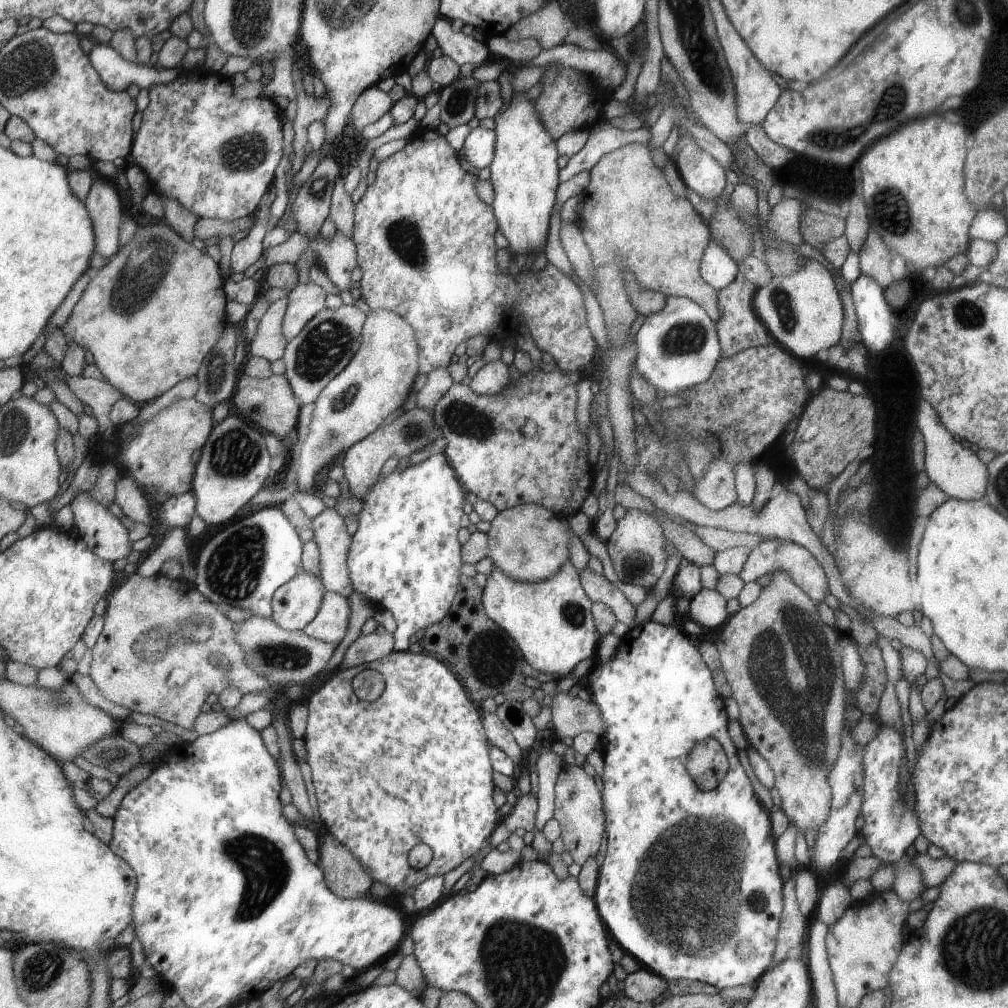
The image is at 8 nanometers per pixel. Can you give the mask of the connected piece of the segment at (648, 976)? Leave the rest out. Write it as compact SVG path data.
M644 967L629 974L624 980L625 995L634 1002L655 1002L656 998L664 996L667 989L665 978Z

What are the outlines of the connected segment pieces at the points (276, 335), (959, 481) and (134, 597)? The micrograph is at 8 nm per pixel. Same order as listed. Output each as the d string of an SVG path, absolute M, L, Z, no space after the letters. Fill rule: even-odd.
M288 298L273 301L268 312L261 318L256 334L249 345L249 355L262 357L272 362L280 360L286 350L286 338L282 334L284 315L288 306Z
M920 400L916 406L917 430L920 430L925 442L925 471L932 483L936 484L949 498L958 500L978 500L985 498L988 484L988 467L977 453L967 444L951 436L942 424L934 408L926 400Z
M134 573L127 582L117 585L108 597L105 628L93 648L91 677L94 682L111 701L130 708L132 713L150 715L190 731L194 731L200 708L210 694L219 695L229 687L241 690L244 695L266 690L271 686L270 680L246 662L246 651L236 637L238 624L224 614L214 614L216 605L184 578L172 580L161 573L149 577ZM226 636L232 648L222 646Z

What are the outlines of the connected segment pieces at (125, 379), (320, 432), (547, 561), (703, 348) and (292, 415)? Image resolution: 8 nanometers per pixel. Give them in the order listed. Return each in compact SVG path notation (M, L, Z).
M154 224L154 226L143 226L140 230L130 238L130 242L120 249L120 252L111 258L102 270L93 273L92 279L85 290L82 298L75 306L73 313L64 325L67 331L67 337L70 341L76 342L83 346L91 355L91 361L99 367L103 375L110 384L113 384L128 396L134 402L153 402L164 392L167 392L178 382L190 378L197 374L198 369L204 364L205 358L210 350L221 338L221 334L226 328L226 294L224 294L224 282L220 276L220 266L216 260L212 259L205 250L199 250L194 247L191 242L188 242L182 235L167 224Z
M371 309L366 316L362 328L362 343L358 352L348 362L348 366L339 372L322 390L313 402L312 422L308 424L308 434L293 448L288 465L296 463L296 481L294 487L302 492L312 492L314 476L329 462L333 462L340 452L349 449L356 442L360 442L384 422L384 419L408 400L410 392L415 389L415 381L421 366L421 348L417 340L417 332L406 318L394 314L390 310Z
M524 503L512 509L499 511L491 520L488 530L488 556L496 568L504 571L518 582L540 582L554 574L566 563L570 556L570 536L567 520L552 516L543 506Z
M688 296L666 297L665 307L649 314L640 326L636 344L635 364L638 372L642 372L640 376L667 395L676 395L708 380L722 354L713 318L700 303Z
M244 374L230 401L238 409L240 417L281 440L297 428L301 404L294 395L292 384L284 375L270 375L270 378L258 379Z

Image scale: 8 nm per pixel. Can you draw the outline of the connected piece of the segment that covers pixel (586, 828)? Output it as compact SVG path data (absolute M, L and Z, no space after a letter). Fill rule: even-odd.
M564 764L555 786L553 818L558 820L565 850L571 854L576 864L584 865L592 854L600 850L600 842L604 834L604 813L602 812L602 796L592 776L588 776L584 768L580 766Z

